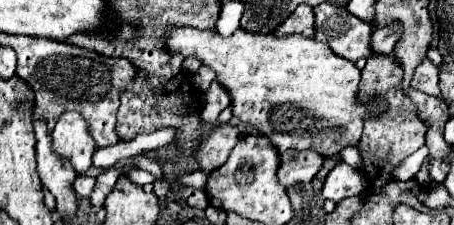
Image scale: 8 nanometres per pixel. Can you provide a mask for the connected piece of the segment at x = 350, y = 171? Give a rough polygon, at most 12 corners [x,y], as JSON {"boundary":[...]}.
{"boundary":[[345,162],[327,174],[321,196],[339,202],[363,192],[361,174]]}

